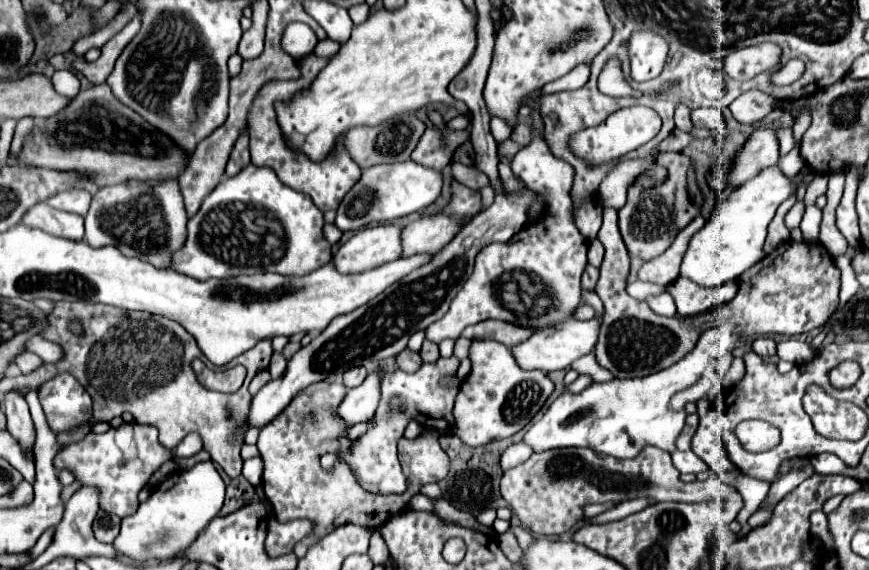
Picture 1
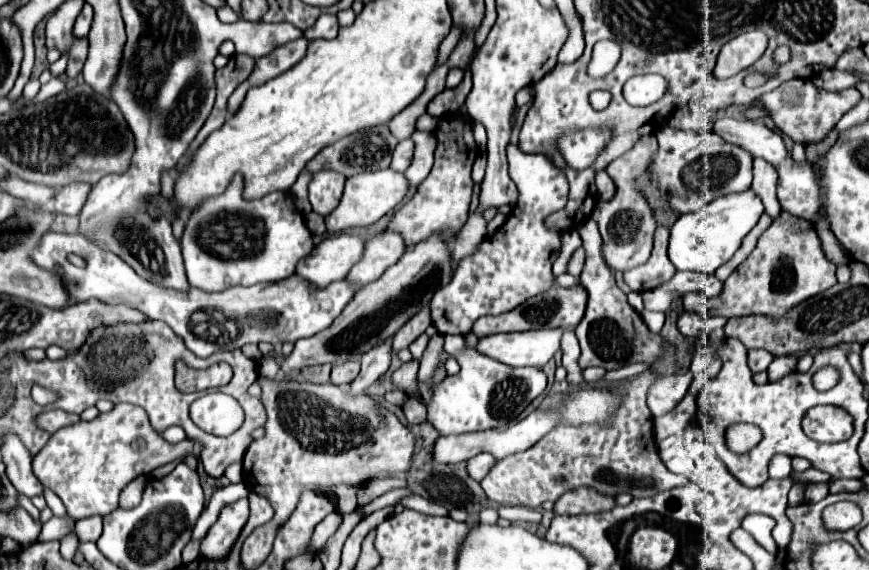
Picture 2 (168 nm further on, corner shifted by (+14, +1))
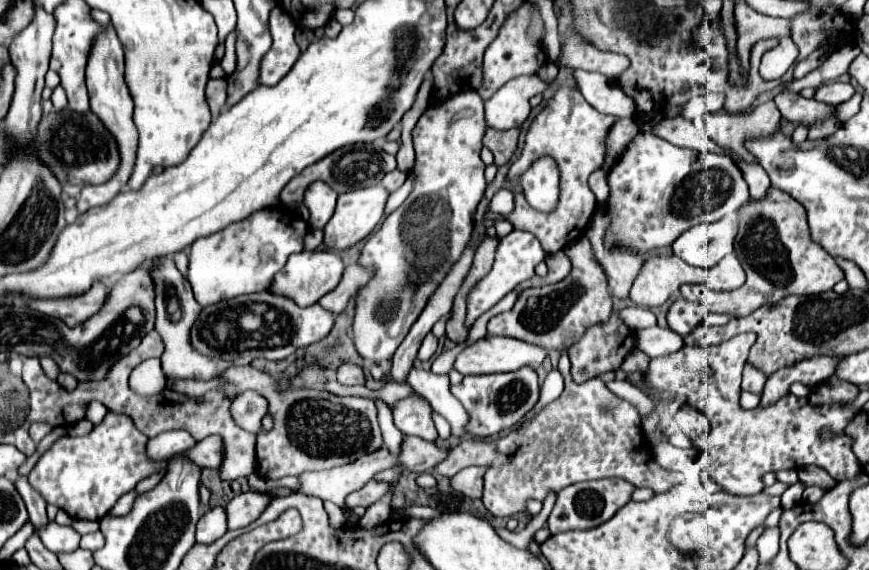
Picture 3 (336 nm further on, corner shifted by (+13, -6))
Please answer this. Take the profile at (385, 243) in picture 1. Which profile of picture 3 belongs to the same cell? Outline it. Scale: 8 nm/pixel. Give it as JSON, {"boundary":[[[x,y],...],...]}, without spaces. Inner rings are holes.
{"boundary":[[[303,251],[289,257],[287,265],[275,275],[275,281],[271,283],[271,293],[279,293],[281,297],[287,297],[295,301],[299,307],[315,305],[325,293],[337,287],[341,275],[343,275],[343,261],[339,255],[331,251]]]}

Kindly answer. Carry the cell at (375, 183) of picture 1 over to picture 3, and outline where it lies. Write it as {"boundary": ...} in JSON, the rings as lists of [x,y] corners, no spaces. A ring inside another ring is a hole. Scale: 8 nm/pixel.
{"boundary":[[[383,185],[355,189],[355,191],[349,191],[349,193],[339,195],[335,215],[329,219],[329,223],[323,229],[323,233],[325,233],[323,235],[323,243],[325,243],[325,247],[341,251],[341,249],[353,247],[357,241],[365,239],[375,229],[375,225],[381,221],[383,209],[385,209],[385,203],[387,203],[387,197],[389,197],[389,193],[383,189]]]}

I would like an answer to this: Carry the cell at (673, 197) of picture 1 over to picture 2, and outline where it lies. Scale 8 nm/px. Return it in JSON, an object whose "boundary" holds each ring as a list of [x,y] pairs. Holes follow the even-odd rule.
{"boundary":[[[650,134],[638,142],[626,156],[614,160],[606,172],[616,184],[616,194],[608,202],[598,202],[592,210],[592,218],[598,222],[600,234],[602,234],[602,254],[612,270],[630,270],[634,266],[640,266],[648,260],[652,252],[652,240],[656,232],[656,216],[654,210],[648,204],[648,198],[642,190],[638,190],[638,178],[646,172],[648,162],[652,162],[652,156],[658,150],[656,136]]]}

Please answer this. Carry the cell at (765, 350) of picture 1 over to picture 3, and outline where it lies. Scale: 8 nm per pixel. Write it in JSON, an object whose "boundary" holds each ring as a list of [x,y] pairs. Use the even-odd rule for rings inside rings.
{"boundary":[[[745,365],[745,371],[743,371],[743,383],[741,383],[741,389],[743,389],[743,391],[761,395],[761,393],[763,393],[765,381],[767,381],[767,377],[765,377],[759,369],[753,369],[751,365]]]}

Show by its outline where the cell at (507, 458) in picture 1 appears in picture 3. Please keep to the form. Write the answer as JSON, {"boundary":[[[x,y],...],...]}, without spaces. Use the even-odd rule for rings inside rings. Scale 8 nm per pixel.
{"boundary":[[[471,466],[467,469],[461,469],[457,475],[453,475],[449,479],[449,485],[471,499],[479,499],[481,491],[483,491],[483,475],[486,471],[485,467]]]}

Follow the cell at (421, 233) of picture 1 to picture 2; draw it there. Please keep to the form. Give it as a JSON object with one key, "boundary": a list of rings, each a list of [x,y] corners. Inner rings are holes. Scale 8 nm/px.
{"boundary":[[[384,230],[366,242],[364,258],[358,264],[354,264],[354,268],[346,278],[356,282],[358,286],[364,286],[380,278],[382,272],[394,266],[394,262],[398,262],[404,252],[406,252],[406,242],[402,234]]]}

